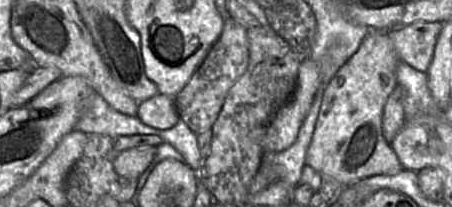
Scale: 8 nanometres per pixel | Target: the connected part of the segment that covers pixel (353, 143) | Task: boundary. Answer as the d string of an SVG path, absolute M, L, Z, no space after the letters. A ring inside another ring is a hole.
M370 30L357 52L324 88L323 100L306 164L321 176L331 176L344 186L377 175L394 175L403 167L382 133L386 101L397 85L400 58L388 32Z

